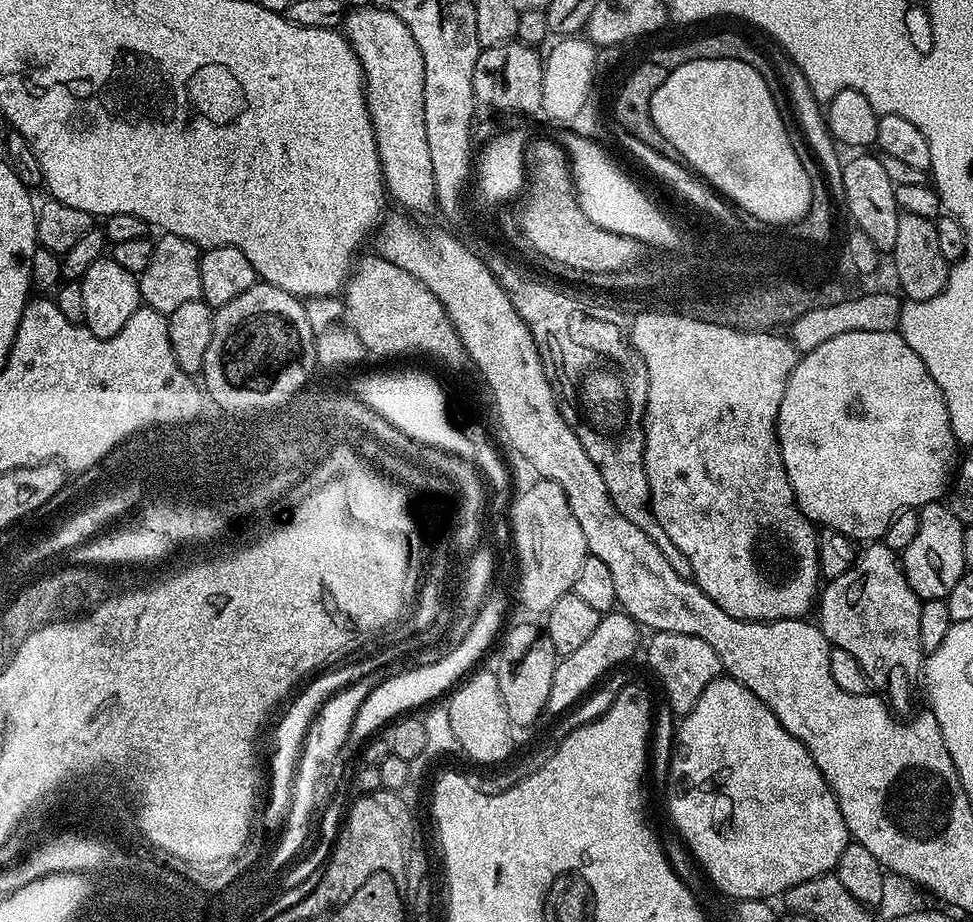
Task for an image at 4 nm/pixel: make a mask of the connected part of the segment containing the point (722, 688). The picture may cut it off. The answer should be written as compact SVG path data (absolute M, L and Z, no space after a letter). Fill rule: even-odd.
M721 674L714 682L710 682L710 686L706 686L706 690L702 690L702 698L698 698L694 710L690 710L690 714L682 717L679 723L680 729L676 732L676 749L672 752L672 765L668 768L668 812L672 815L671 827L683 840L685 847L696 861L699 871L703 875L705 872L712 879L714 887L721 888L726 895L732 896L733 901L746 898L766 900L790 891L794 886L798 886L798 882L806 882L815 876L829 875L835 869L838 858L842 858L842 850L846 850L850 842L848 827L842 818L842 810L838 806L836 795L830 790L822 770L818 770L806 746L802 746L802 742L798 742L794 734L785 730L782 722L774 718L772 711L753 692L746 690L746 686L742 686L731 676Z

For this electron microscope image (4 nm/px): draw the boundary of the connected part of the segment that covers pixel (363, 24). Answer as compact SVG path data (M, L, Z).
M375 6L356 8L353 12L351 9L345 15L342 31L348 37L348 42L364 71L364 97L368 100L380 165L384 170L387 195L391 199L393 196L405 208L401 209L413 217L437 215L434 162L430 162L430 145L426 142L424 63L422 62L422 50L418 50L418 42L414 42L414 34L410 34L402 18L398 18L393 12L386 11L385 8Z

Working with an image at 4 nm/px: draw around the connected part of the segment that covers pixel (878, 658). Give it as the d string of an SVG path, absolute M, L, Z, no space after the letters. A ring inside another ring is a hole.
M882 542L869 543L865 548L868 549L865 552L863 549L857 555L856 563L850 570L846 570L846 574L838 574L838 578L829 580L823 585L818 596L818 612L820 608L818 623L829 644L833 648L847 650L858 661L858 666L862 666L869 685L877 693L887 697L891 707L900 713L911 706L911 696L915 694L916 688L918 692L918 681L924 671L926 654L918 638L922 601L910 586L910 582L906 582L902 560L897 553L889 550Z

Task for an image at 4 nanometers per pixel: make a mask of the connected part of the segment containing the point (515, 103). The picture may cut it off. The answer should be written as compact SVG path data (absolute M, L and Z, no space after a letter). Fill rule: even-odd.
M509 42L481 51L478 62L474 62L474 94L476 103L488 112L537 112L542 109L542 78L544 77L544 62L539 52L531 44Z

